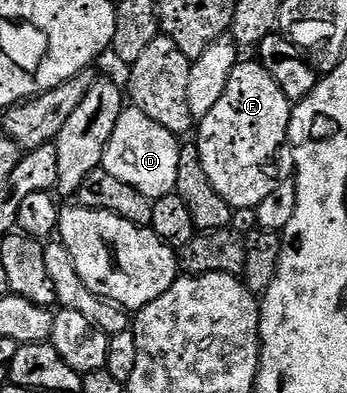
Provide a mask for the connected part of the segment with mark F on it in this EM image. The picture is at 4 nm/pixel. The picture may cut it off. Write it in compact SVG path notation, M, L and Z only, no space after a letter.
M241 59L232 67L222 98L214 102L210 114L199 117L194 142L202 158L202 170L206 170L210 186L234 210L256 210L285 180L287 172L284 171L290 168L289 157L276 155L288 144L293 107L293 101L282 94L282 86L270 78L262 65L255 59Z

